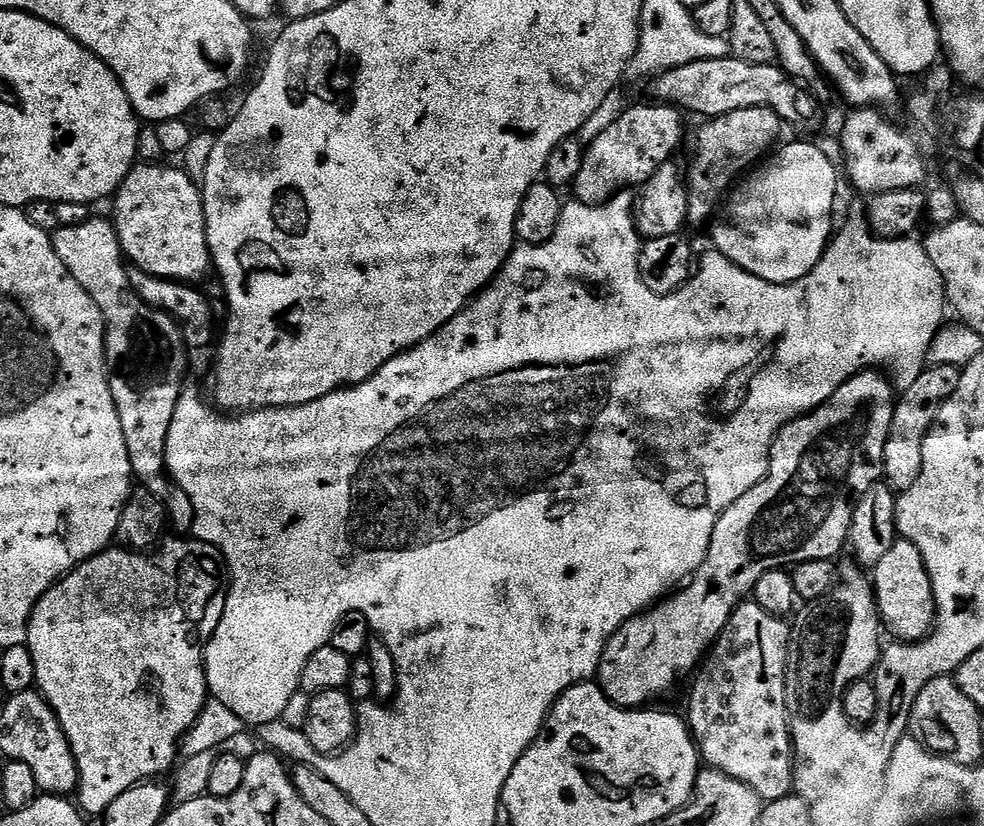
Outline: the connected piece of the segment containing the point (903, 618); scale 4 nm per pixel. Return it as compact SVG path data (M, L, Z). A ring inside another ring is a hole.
M903 538L896 539L882 562L874 565L874 572L876 611L880 613L883 627L887 631L889 628L900 642L923 640L936 623L936 599L918 546Z

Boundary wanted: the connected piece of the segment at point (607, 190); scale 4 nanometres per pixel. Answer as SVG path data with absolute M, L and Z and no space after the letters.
M663 102L647 103L625 107L620 117L585 147L582 170L578 170L574 185L575 199L579 203L599 206L611 200L617 192L643 186L654 170L675 157L672 155L684 140L685 117L681 109Z

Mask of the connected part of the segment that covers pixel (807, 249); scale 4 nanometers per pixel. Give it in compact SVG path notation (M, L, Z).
M788 144L782 148L735 185L723 205L722 215L711 225L712 240L719 255L730 258L734 266L771 284L789 284L810 274L824 257L824 249L834 232L832 207L836 204L836 172L828 168L827 154L812 144Z

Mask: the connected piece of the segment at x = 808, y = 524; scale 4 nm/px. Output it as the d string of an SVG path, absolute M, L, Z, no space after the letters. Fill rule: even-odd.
M865 370L860 372L857 376L852 376L845 384L838 386L838 390L834 390L834 394L826 403L818 405L814 411L806 413L805 416L799 416L798 419L792 420L785 428L782 428L779 434L776 435L776 441L772 443L772 462L768 466L768 477L762 482L758 482L758 486L754 486L754 490L746 490L746 494L742 494L742 498L738 498L738 502L734 502L734 506L727 508L718 518L718 522L714 526L710 550L706 554L702 566L691 577L690 583L687 585L689 588L686 589L685 592L677 591L675 593L677 596L674 597L669 604L661 603L651 610L641 612L640 615L634 617L634 619L627 620L623 626L609 638L606 650L600 659L598 683L600 689L604 691L617 706L620 708L635 708L637 710L643 709L645 706L651 705L648 704L651 700L658 699L663 692L668 692L675 686L676 675L684 676L692 667L695 669L697 665L707 657L712 645L715 644L716 639L722 634L722 630L730 622L730 618L734 614L736 607L745 603L745 601L755 593L756 583L758 582L758 578L762 578L762 574L766 574L773 570L784 570L789 566L805 564L811 560L835 561L837 559L836 555L838 555L843 548L845 551L846 545L850 540L852 519L854 518L856 503L862 498L862 494L866 494L866 490L870 490L875 484L881 483L884 475L886 438L890 434L890 422L894 418L898 392L894 387L893 381L889 379L887 375L884 377L882 373L883 371L880 370Z

